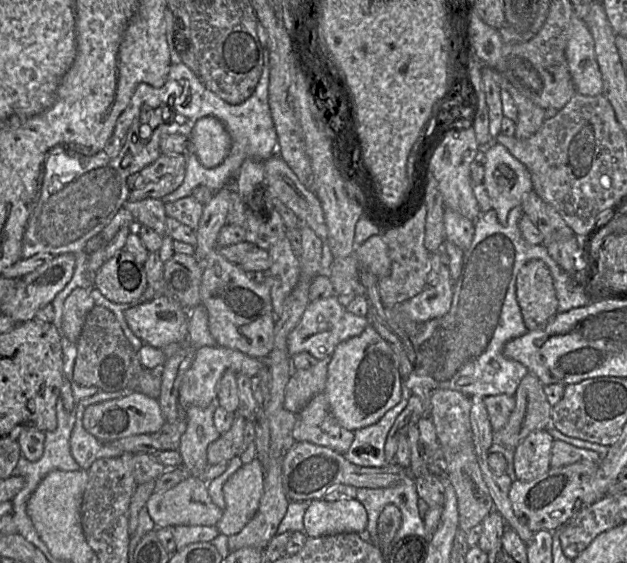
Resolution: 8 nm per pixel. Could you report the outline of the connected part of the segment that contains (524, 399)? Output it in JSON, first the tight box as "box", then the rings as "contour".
{"box":[493,374,552,448],"contour":[[[533,374],[525,375],[513,395],[515,407],[502,429],[493,431],[494,441],[515,448],[530,432],[552,427],[552,405],[544,393],[544,384]]]}

